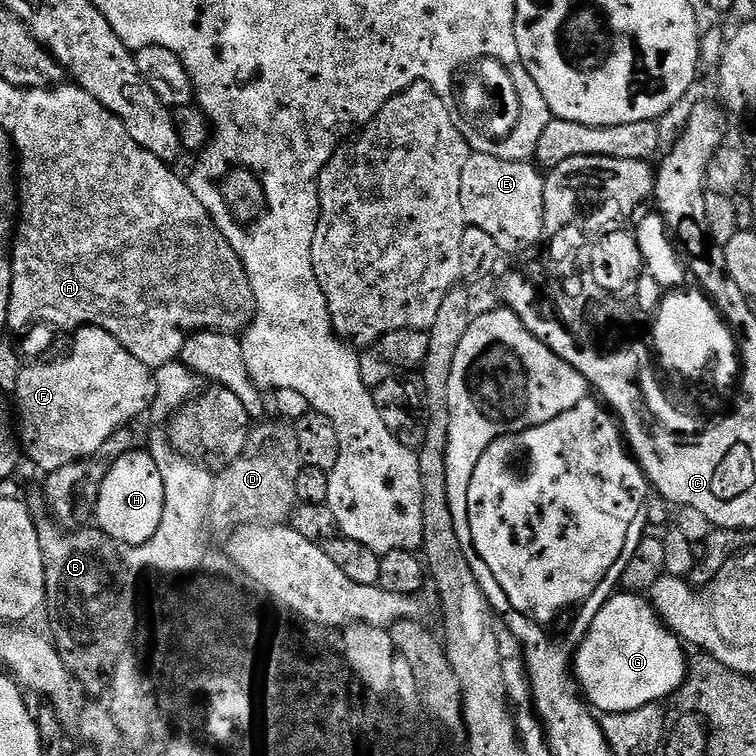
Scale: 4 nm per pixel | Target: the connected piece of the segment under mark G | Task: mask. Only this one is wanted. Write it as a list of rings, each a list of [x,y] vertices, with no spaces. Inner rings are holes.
[[[617,591],[598,610],[594,622],[584,634],[584,641],[574,657],[574,679],[587,703],[597,713],[638,710],[647,704],[667,701],[675,696],[688,676],[689,657],[684,656],[685,645],[680,637],[664,627],[664,621],[643,595]]]

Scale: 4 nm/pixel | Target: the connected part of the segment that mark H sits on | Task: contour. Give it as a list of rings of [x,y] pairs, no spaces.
[[[140,451],[128,452],[118,458],[118,462],[114,462],[110,474],[106,474],[106,482],[102,482],[98,502],[94,505],[95,523],[109,538],[121,545],[145,544],[147,540],[154,538],[158,522],[162,522],[162,474],[158,474],[158,466],[151,451]]]

